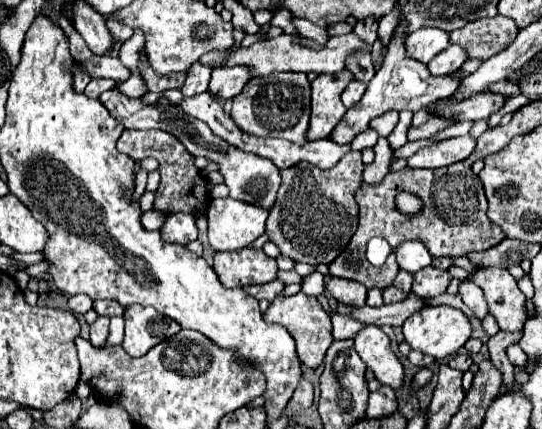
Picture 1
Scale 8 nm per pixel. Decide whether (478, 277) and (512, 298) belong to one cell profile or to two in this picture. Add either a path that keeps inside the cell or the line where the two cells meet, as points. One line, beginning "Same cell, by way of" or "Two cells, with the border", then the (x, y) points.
Same cell, by way of (509, 296)

